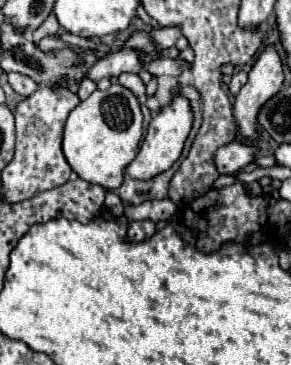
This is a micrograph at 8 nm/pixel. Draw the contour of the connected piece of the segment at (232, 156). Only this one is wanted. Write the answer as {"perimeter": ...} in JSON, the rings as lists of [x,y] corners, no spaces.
{"perimeter":[[[227,143],[223,147],[217,149],[215,153],[215,167],[221,175],[229,175],[229,173],[237,173],[241,171],[245,165],[249,165],[253,161],[257,147],[247,145],[247,143]]]}

